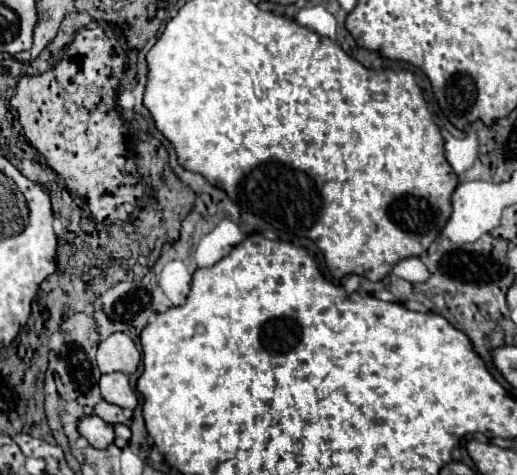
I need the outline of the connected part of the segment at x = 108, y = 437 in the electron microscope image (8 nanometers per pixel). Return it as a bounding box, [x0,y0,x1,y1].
[78,414,114,448]

